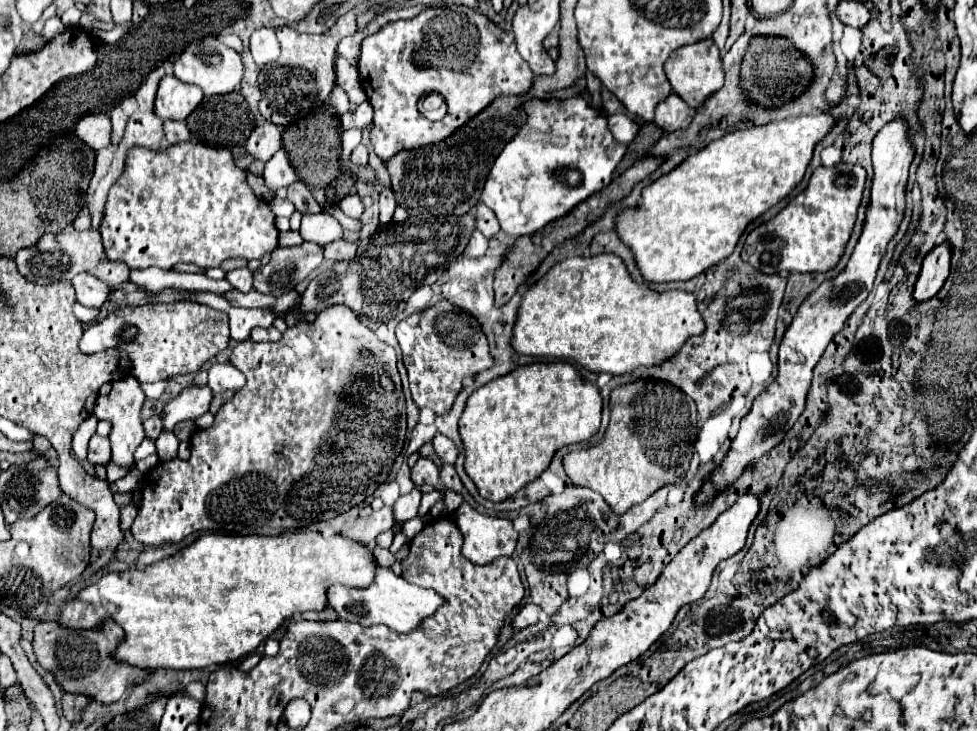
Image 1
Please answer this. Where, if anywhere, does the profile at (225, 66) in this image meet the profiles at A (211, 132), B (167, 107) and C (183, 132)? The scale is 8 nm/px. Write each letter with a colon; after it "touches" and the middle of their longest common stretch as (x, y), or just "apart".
A: touches (222, 94)
B: touches (188, 83)
C: apart

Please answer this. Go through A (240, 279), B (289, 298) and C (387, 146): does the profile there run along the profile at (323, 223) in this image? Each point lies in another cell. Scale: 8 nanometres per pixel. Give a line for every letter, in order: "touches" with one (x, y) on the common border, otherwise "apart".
A: apart
B: apart
C: apart

